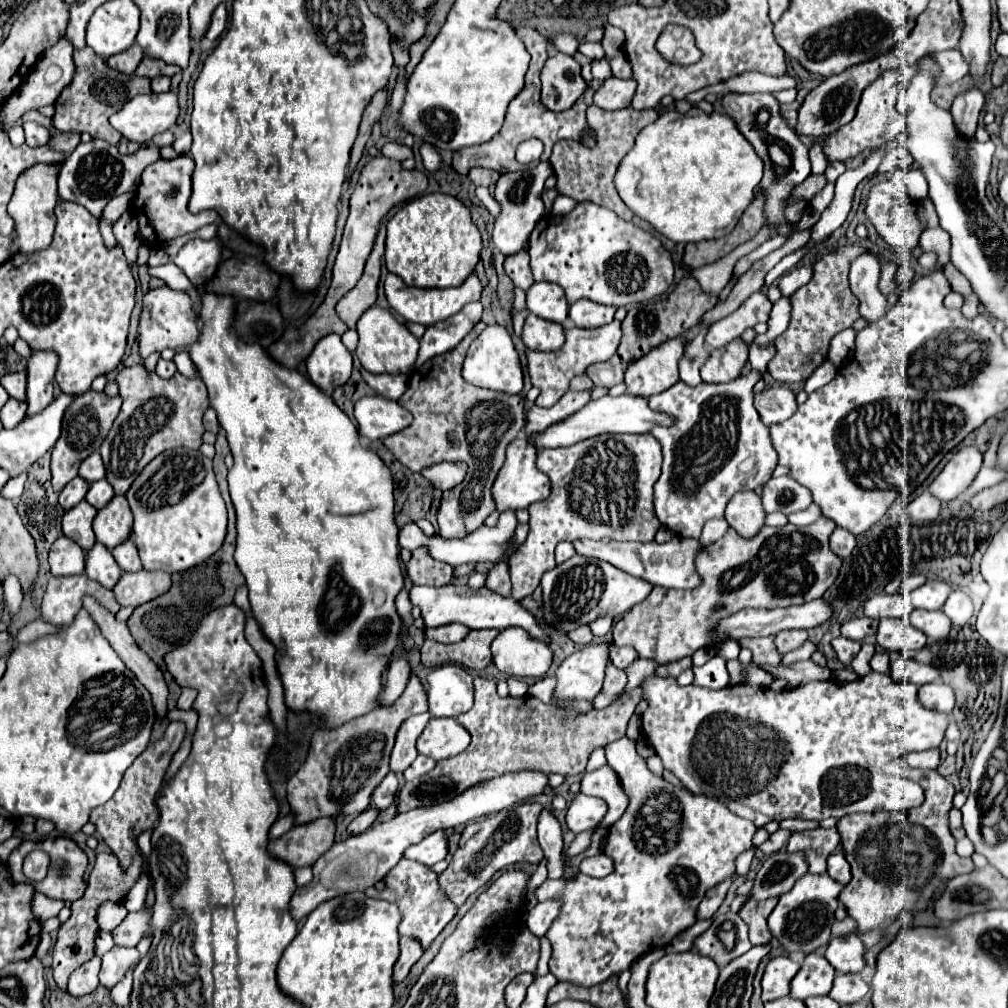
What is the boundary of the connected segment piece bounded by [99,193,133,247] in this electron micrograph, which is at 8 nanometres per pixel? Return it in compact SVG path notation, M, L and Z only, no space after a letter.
M127 193L127 195L121 195L121 197L115 197L107 203L107 207L103 209L101 217L99 217L99 225L101 225L101 235L105 239L105 245L107 247L113 247L117 243L113 231L111 231L111 225L121 217L123 211L129 209L129 203L133 199L133 193Z

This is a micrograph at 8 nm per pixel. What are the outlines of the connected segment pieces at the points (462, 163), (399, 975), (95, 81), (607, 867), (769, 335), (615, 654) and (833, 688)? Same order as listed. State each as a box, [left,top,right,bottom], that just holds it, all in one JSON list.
[[453,27,595,175],[393,937,423,983],[51,45,151,145],[579,855,613,877],[755,295,791,345],[609,643,639,669],[639,673,947,827]]

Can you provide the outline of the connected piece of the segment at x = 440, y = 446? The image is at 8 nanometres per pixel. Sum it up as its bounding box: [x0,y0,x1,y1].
[385,323,525,539]

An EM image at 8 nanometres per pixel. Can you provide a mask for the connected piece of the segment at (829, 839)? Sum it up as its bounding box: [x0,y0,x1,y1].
[787,827,839,873]

